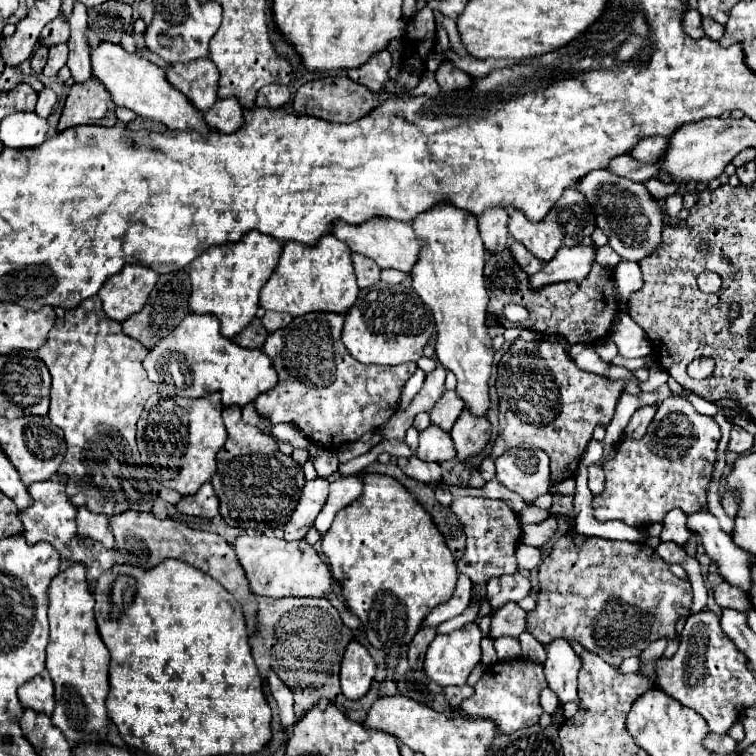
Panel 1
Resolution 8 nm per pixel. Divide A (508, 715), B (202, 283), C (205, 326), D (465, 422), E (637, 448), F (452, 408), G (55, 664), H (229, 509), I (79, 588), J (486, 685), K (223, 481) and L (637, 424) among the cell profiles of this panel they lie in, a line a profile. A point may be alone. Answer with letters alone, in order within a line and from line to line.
A J
B
C
D
E
F
G I
H K
L

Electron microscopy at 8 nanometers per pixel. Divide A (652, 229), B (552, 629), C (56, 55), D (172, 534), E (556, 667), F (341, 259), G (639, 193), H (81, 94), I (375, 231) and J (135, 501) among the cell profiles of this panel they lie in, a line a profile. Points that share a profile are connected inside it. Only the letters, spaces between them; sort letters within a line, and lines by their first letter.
A G
B
C
D
E
F
H
I
J

